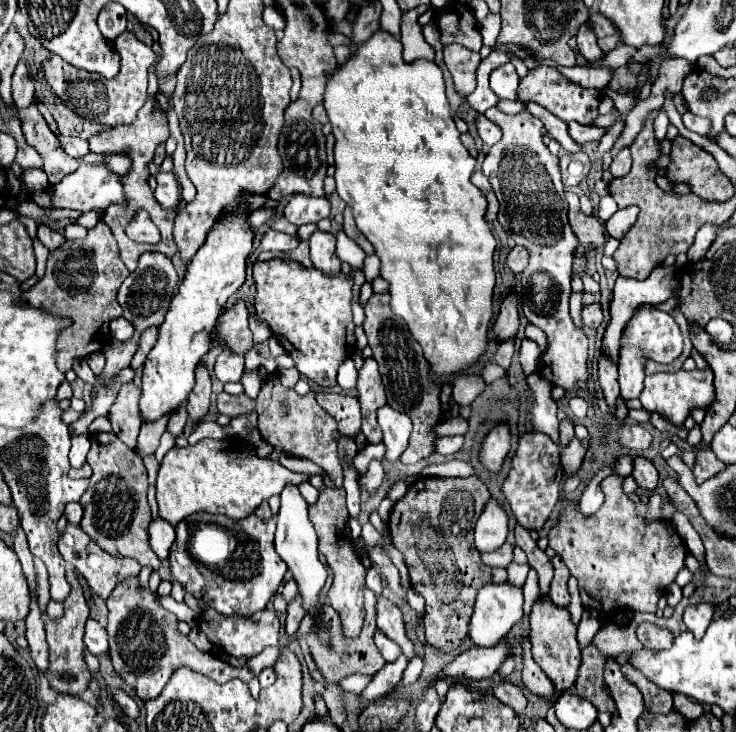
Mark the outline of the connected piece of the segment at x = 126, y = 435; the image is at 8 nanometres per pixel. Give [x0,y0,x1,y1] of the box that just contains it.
[109,382,141,446]

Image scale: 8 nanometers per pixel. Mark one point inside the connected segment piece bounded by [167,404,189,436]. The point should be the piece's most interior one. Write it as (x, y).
(177, 421)

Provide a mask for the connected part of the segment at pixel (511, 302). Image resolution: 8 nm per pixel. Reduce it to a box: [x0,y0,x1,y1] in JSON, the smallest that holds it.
[495,290,519,340]

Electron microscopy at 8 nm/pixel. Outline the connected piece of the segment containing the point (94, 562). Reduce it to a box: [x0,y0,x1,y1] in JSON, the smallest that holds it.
[57,524,141,598]

